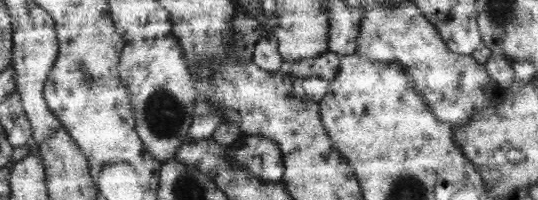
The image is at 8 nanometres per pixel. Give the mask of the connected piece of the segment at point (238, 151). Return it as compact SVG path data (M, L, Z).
M242 135L236 149L229 153L233 167L246 169L263 183L282 182L284 165L276 142L260 135Z

